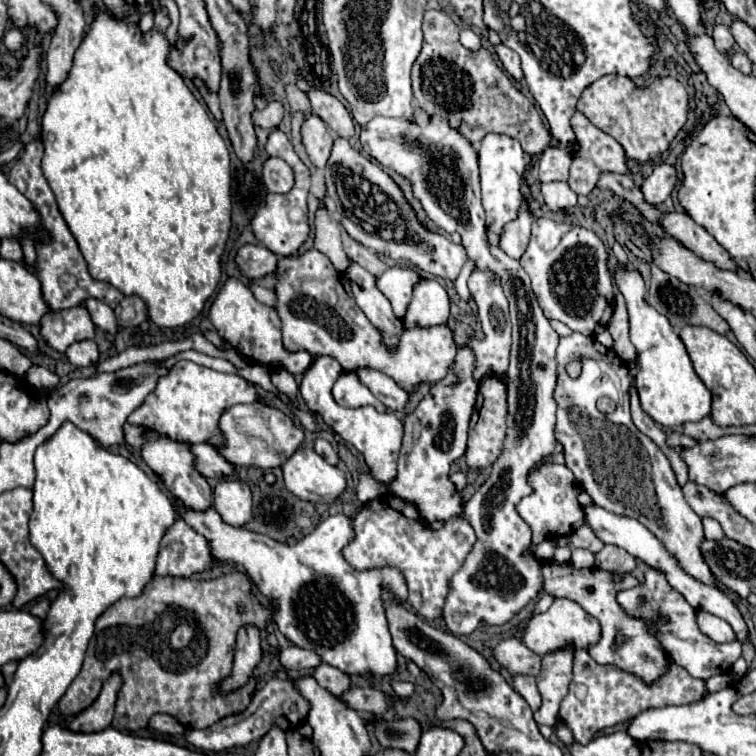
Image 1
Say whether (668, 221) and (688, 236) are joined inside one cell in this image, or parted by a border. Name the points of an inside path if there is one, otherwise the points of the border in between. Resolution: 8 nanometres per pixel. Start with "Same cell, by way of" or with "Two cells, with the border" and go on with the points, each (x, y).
Same cell, by way of (676, 229)

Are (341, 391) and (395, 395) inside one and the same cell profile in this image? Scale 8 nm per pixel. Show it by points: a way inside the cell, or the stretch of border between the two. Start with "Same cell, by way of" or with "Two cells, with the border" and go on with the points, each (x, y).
Two cells, with the border (352, 373), (389, 410)

